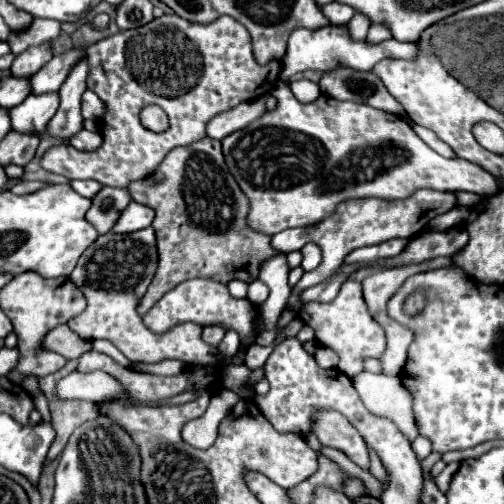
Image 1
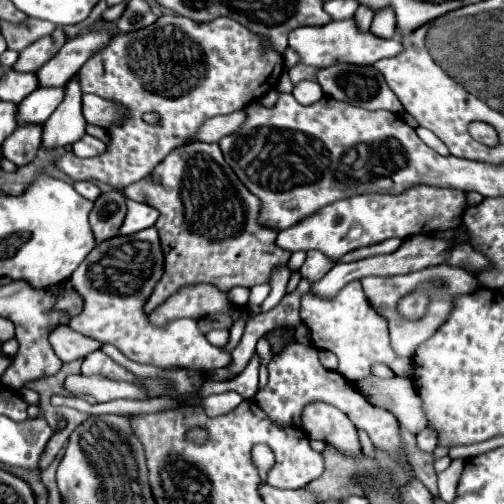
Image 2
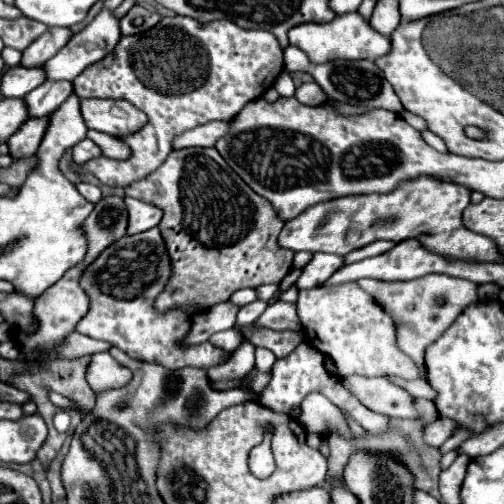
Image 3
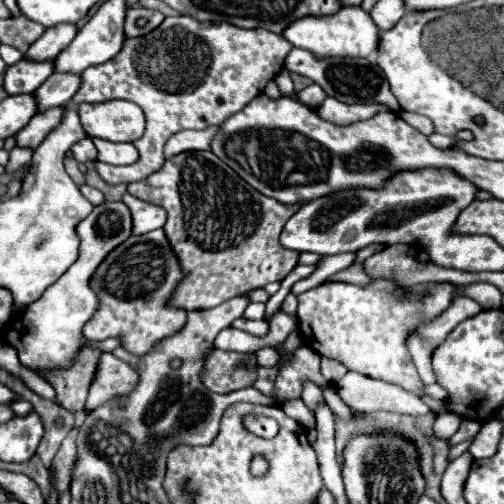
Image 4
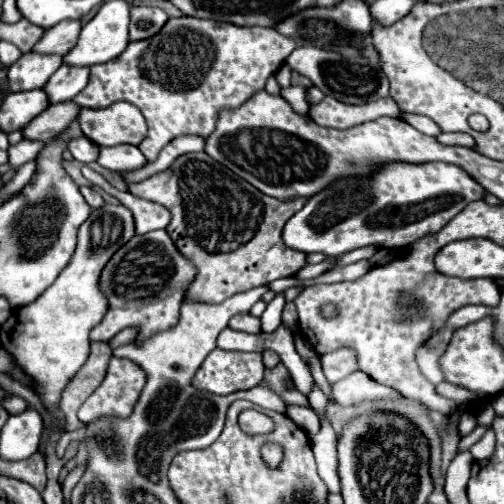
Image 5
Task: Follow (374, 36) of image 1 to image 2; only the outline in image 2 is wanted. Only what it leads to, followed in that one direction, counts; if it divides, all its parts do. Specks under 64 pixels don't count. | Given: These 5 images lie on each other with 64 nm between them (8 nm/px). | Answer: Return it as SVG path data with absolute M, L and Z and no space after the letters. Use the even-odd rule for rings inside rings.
M386 6L386 8L382 8L382 10L378 10L374 14L370 32L376 34L378 38L394 38L394 34L396 34L396 18L394 18L394 10L390 6Z

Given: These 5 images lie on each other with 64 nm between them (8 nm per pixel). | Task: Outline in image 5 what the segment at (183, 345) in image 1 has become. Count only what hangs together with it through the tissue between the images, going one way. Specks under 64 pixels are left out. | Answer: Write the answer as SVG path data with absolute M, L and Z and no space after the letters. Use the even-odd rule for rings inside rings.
M166 230L134 236L126 242L106 264L100 276L100 288L110 300L110 308L104 320L90 332L90 340L108 342L122 328L138 326L138 340L144 340L156 332L168 330L178 322L180 302L188 290L188 284L196 278L196 266L180 254Z

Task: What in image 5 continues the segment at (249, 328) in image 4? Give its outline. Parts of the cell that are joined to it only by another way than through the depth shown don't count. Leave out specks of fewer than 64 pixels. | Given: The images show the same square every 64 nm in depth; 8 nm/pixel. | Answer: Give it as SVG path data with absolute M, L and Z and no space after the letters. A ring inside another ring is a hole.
M250 312L232 316L230 328L238 330L238 332L248 332L248 334L260 334L260 332L262 332L262 328L260 328L260 318L252 316Z

